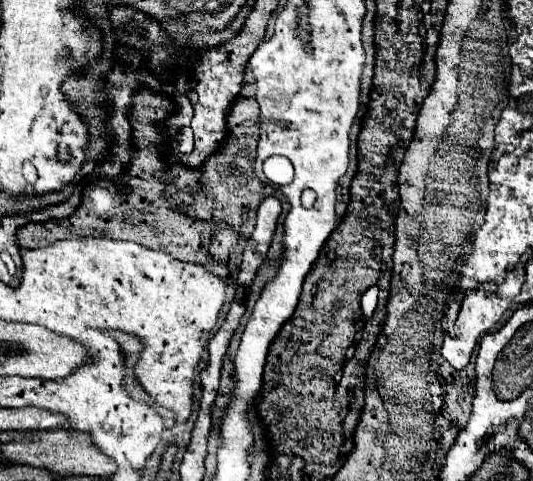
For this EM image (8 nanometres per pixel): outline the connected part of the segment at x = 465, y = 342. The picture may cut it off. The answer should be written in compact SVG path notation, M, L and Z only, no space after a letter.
M466 288L462 304L460 304L460 314L454 322L454 338L447 334L444 336L442 358L450 362L450 366L454 366L456 370L462 370L468 364L470 354L474 346L478 344L478 340L488 332L488 326L494 326L502 318L502 314L510 308L510 302L512 300L502 298L498 292L486 292L482 288Z

